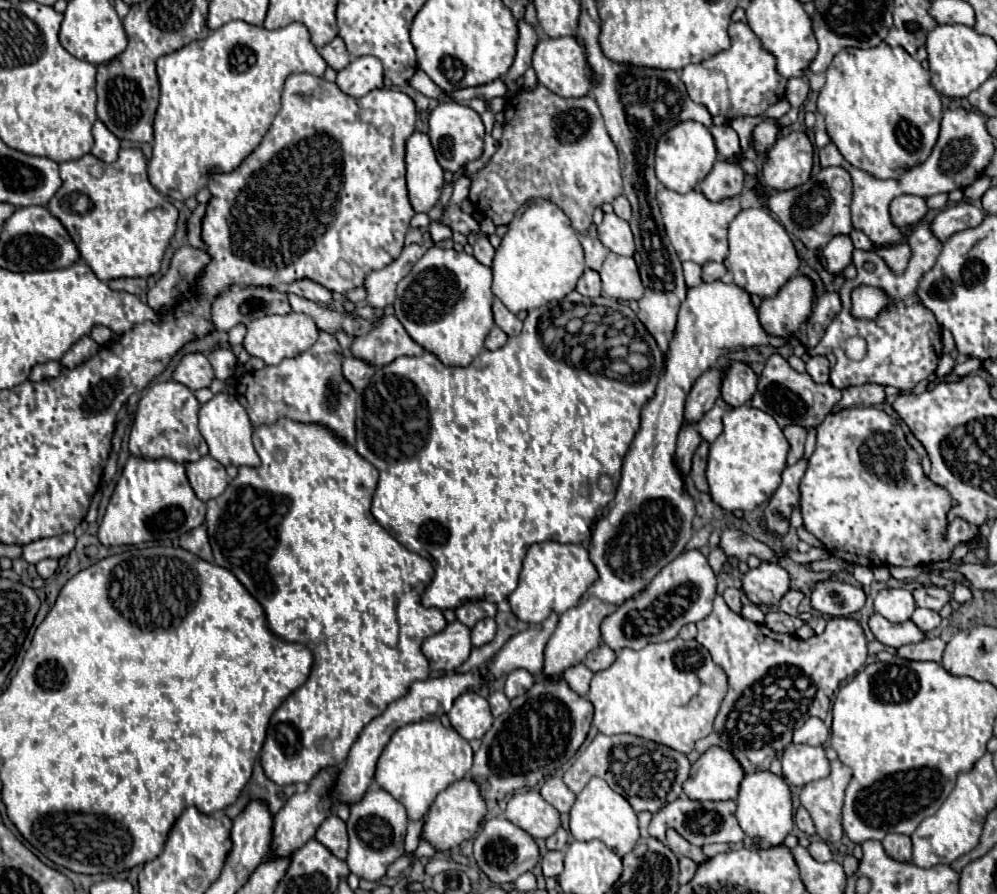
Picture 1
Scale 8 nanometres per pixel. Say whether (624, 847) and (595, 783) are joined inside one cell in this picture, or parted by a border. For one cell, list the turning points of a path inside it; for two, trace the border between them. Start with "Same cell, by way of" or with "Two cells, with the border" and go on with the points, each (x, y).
Same cell, by way of (599, 814)

